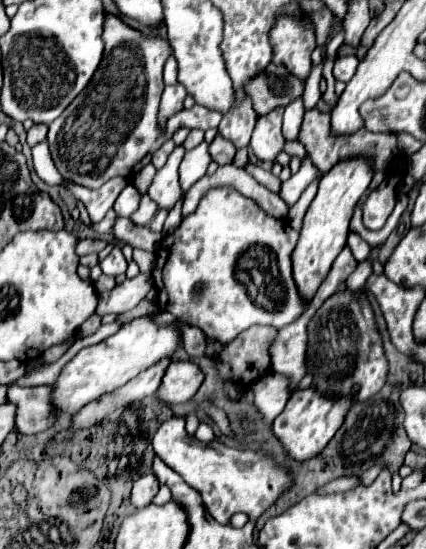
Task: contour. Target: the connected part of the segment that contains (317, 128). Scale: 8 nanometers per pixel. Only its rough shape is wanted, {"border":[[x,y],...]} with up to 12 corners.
{"border":[[305,114],[301,142],[325,174],[343,158],[369,158],[386,169],[399,152],[397,136],[359,130],[329,132],[329,114]]}

